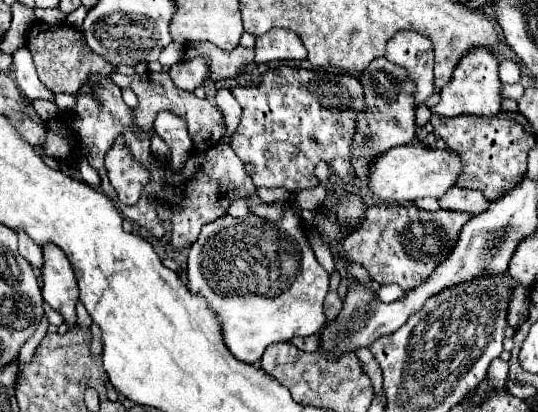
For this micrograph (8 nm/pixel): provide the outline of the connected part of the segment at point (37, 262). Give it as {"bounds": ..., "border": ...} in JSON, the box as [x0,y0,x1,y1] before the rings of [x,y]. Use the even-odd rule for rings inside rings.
{"bounds":[16,232,44,268],"border":[[[16,232],[18,234],[18,250],[20,254],[32,264],[32,268],[42,268],[44,264],[44,256],[42,256],[42,248],[38,248],[38,244],[34,244],[24,232]]]}

